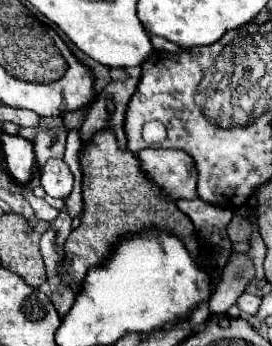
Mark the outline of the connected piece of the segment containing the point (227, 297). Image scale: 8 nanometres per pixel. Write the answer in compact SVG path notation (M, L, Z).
M232 254L224 272L222 280L216 284L216 292L210 298L210 314L222 316L228 312L232 304L236 304L238 296L244 292L248 282L254 278L254 266L248 254Z

